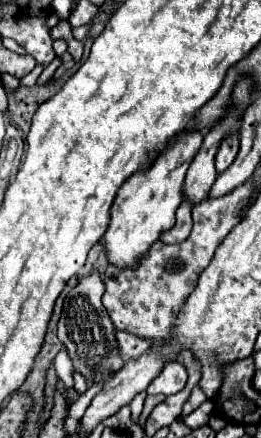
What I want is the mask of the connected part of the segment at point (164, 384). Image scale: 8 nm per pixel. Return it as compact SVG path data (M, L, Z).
M167 363L161 375L149 385L147 393L149 395L173 395L179 393L187 385L187 369L181 363Z

